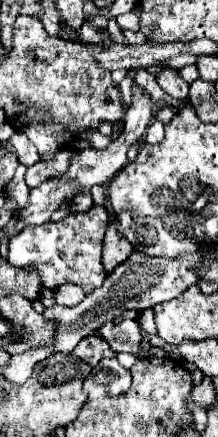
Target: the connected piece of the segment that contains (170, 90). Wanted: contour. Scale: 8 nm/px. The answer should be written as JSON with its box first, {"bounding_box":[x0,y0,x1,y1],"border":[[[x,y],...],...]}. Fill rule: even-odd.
{"bounding_box":[157,68,189,100],"border":[[[171,68],[163,70],[163,72],[157,76],[157,82],[159,82],[159,86],[161,86],[171,98],[175,98],[175,100],[187,98],[189,84],[187,84],[175,70],[171,70]]]}

